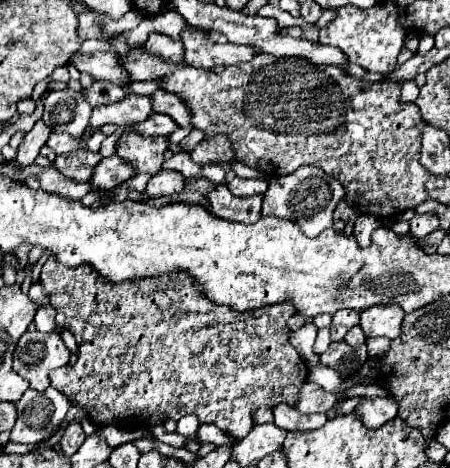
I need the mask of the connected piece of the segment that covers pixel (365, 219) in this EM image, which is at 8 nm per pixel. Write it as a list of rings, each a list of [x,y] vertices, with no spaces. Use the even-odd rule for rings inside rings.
[[[360,215],[356,219],[356,225],[354,225],[354,237],[358,241],[358,245],[362,247],[368,247],[370,245],[370,235],[380,227],[380,221],[378,217],[368,217],[368,215]]]

